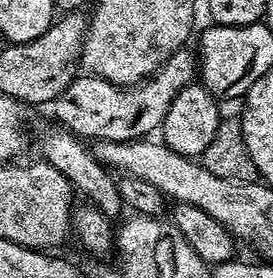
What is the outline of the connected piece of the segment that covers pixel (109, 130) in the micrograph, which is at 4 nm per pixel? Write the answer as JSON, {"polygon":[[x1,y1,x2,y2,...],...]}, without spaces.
{"polygon":[[184,48,173,52,173,56,169,56,150,78,126,88,114,86,104,78,76,76,53,103,55,118,59,121,56,123,83,140,95,142,133,142,154,135,151,133,162,127,177,92,196,81,197,58,189,51]]}

